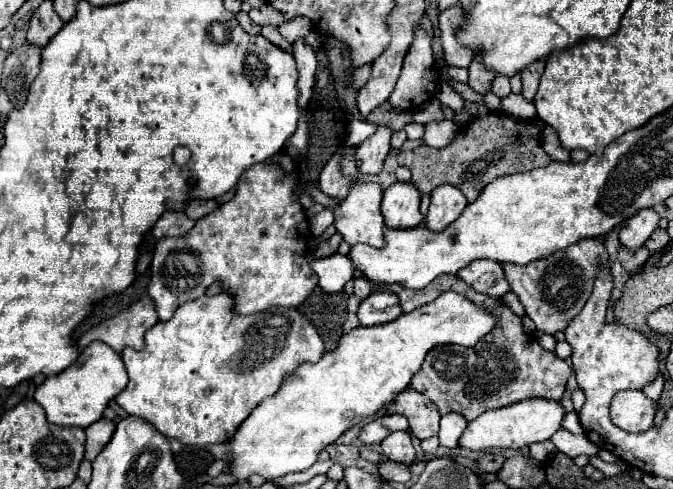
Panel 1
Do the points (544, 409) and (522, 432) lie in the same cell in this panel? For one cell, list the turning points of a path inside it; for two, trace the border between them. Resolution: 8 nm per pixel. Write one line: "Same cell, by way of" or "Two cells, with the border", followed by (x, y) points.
Same cell, by way of (531, 418)

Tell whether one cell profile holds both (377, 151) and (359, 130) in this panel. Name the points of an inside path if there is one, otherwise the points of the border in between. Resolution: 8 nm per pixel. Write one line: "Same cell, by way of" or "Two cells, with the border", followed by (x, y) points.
Two cells, with the border (356, 148), (361, 143), (363, 143), (365, 139), (372, 137), (376, 133), (378, 125)

